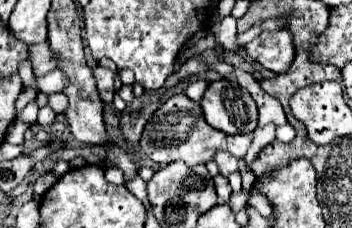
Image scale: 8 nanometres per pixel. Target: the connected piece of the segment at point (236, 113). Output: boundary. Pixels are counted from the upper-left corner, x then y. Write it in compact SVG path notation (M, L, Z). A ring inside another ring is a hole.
M230 79L212 81L200 105L206 123L226 135L252 133L258 125L258 109L250 93Z

